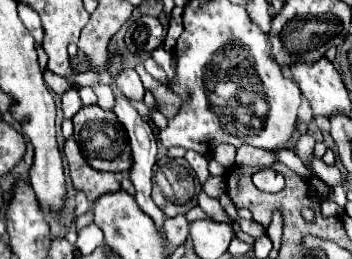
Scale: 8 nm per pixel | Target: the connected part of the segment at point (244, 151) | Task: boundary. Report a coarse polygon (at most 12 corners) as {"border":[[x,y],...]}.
{"border":[[253,146],[237,150],[237,164],[265,168],[275,162],[271,150]]}

